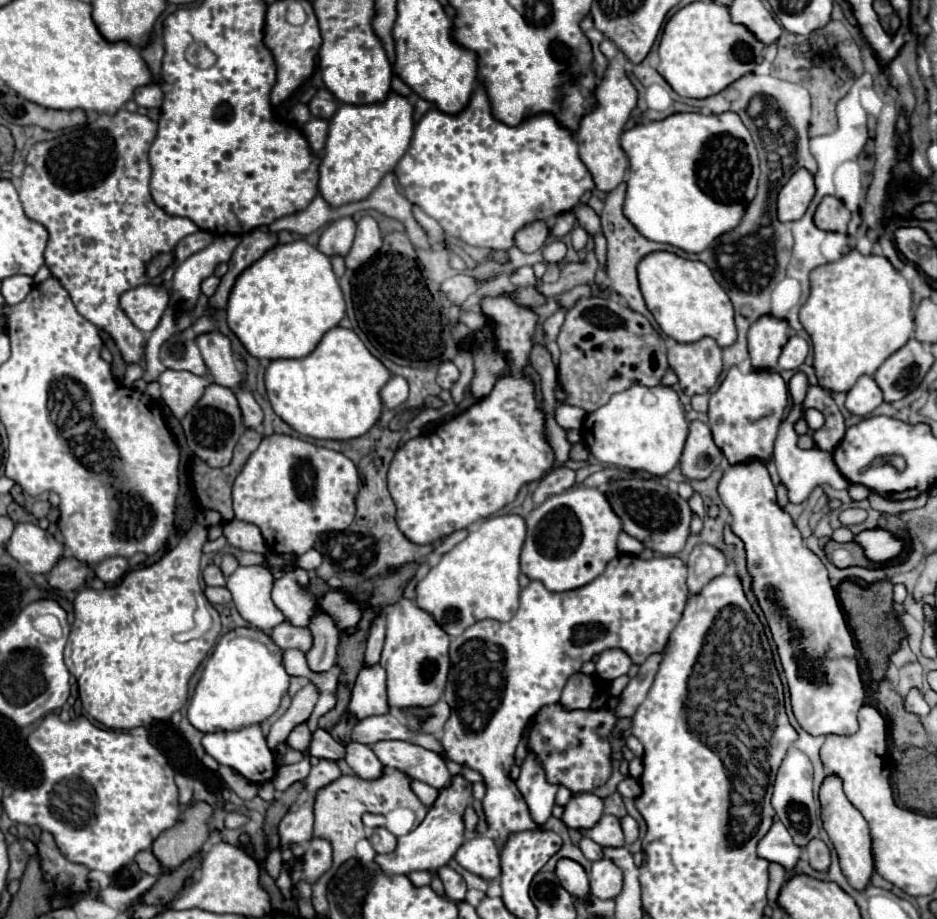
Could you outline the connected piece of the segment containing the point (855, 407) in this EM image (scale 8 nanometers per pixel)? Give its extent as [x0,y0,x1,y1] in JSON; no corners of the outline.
[845,375,883,417]

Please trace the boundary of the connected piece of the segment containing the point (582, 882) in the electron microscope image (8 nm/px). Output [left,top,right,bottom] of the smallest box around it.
[555,857,591,903]

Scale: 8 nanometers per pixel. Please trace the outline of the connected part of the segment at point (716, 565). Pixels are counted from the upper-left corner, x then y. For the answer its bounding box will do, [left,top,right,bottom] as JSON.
[687,545,727,595]

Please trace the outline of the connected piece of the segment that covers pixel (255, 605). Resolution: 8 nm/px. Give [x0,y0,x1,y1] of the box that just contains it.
[227,565,285,631]

